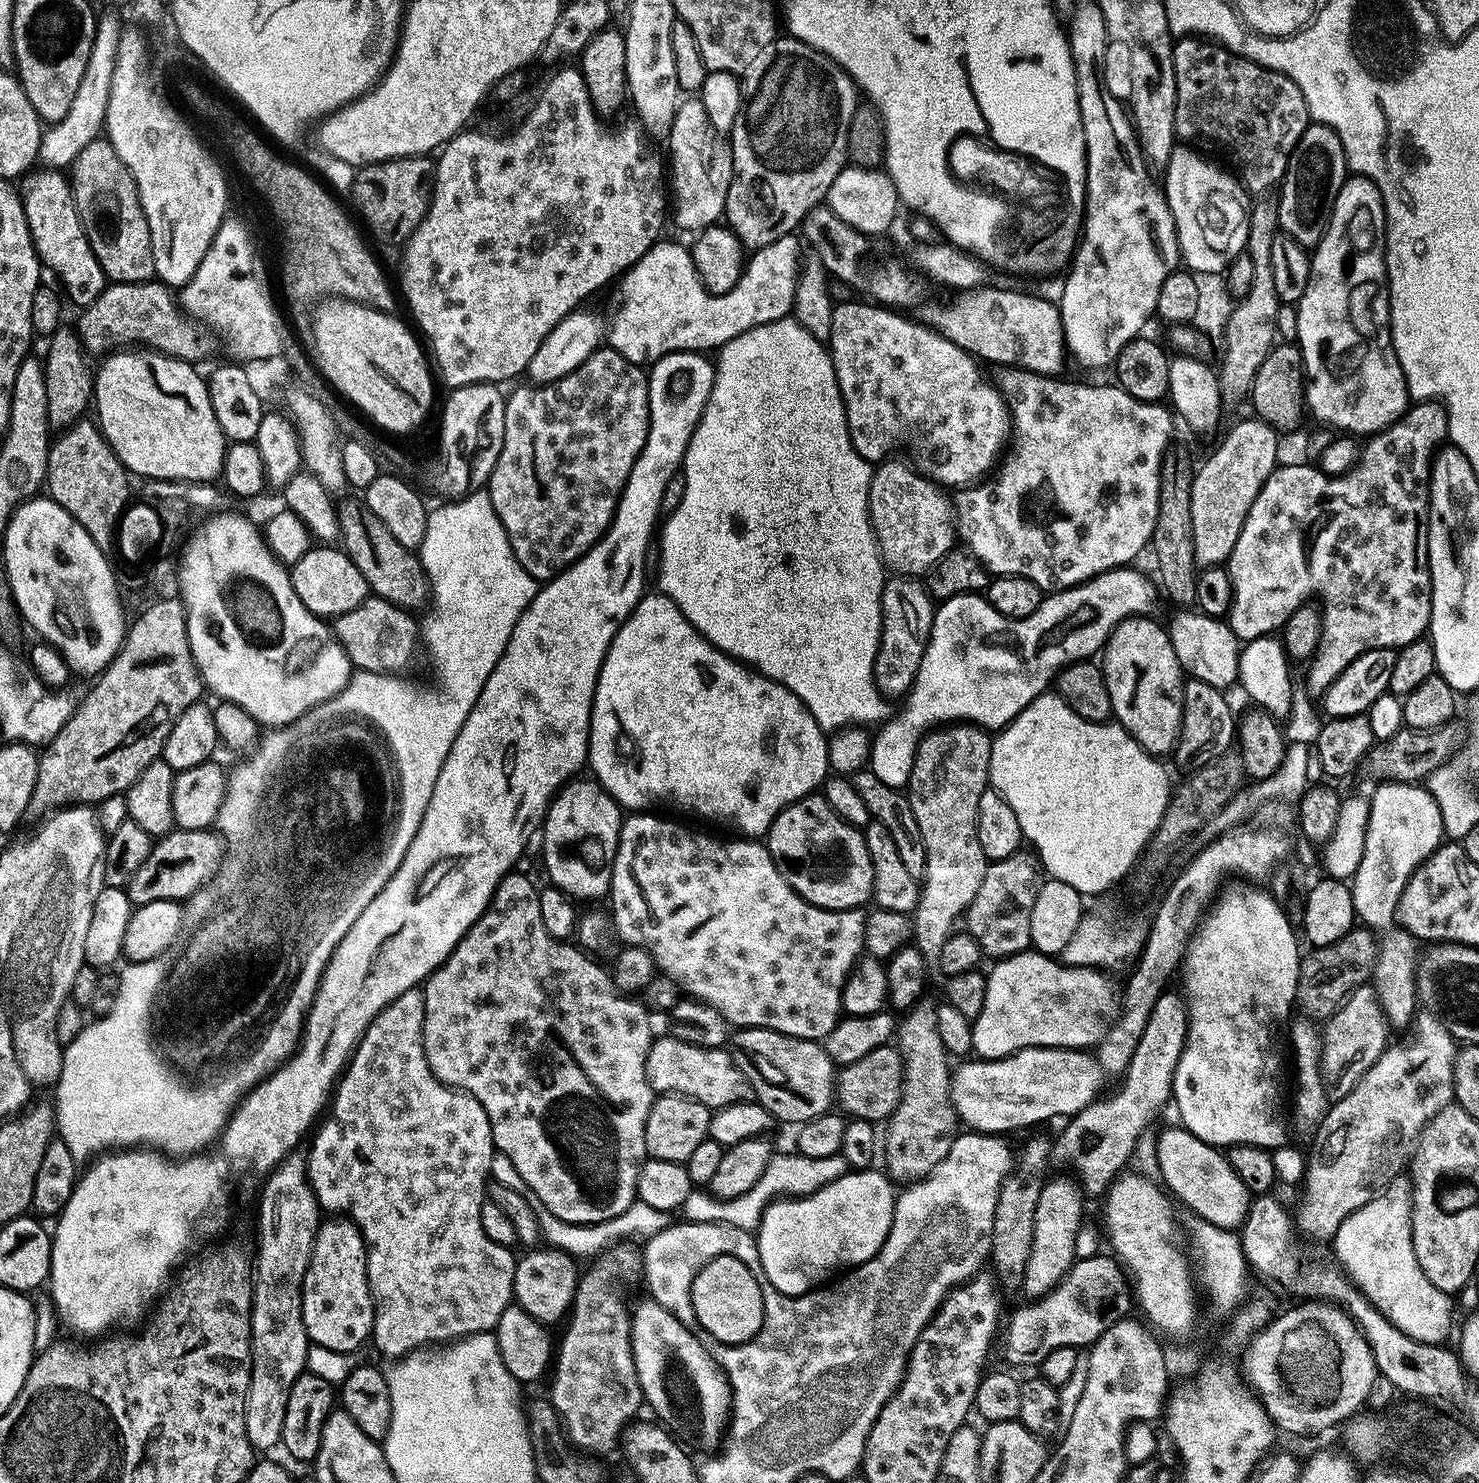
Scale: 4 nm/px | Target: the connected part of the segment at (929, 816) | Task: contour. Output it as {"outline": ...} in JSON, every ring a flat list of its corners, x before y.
{"outline":[[946,723,925,733,914,756,906,795,910,802,910,810,914,810,914,819,918,822,918,830,926,850,920,901,916,903,914,913,914,944,920,949,921,957,929,961,932,959,932,962,939,961,942,948,952,937,954,931,952,923,967,913,974,894,978,894,978,886,982,886,982,878,986,878,990,862,984,856,982,846,978,842,976,819,978,798,982,798,982,794,990,788,988,771,992,757,992,741,993,737,977,724]]}

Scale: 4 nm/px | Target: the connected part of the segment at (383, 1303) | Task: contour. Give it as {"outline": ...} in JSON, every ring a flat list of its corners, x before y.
{"outline":[[419,987,406,990,399,998,393,1000,391,1004,386,1005,383,1010,378,1013,372,1020,372,1025,364,1031,364,1036,356,1045,356,1051,350,1057,350,1063,347,1065,346,1071,343,1073,339,1084,337,1085,334,1099,330,1104,330,1112,332,1108,332,1120,328,1120,324,1125,319,1125,320,1133,316,1136,316,1141,312,1144,312,1149,307,1149,306,1159,308,1162,308,1181,312,1184,312,1189,316,1195,321,1209,328,1214,346,1214,347,1219,359,1228,364,1245,368,1253,366,1254,366,1274,368,1275,368,1285,370,1286,370,1294,372,1295,372,1305,376,1311,376,1317,372,1323,371,1343,376,1343,376,1348,384,1356,392,1356,388,1358,399,1358,406,1356,410,1352,416,1351,417,1348,426,1348,429,1346,444,1346,449,1342,455,1341,457,1338,465,1336,473,1336,476,1332,492,1332,495,1329,498,1318,502,1318,502,1314,513,1303,514,1297,512,1287,514,1286,514,1270,516,1269,517,1257,514,1255,513,1249,506,1246,498,1246,498,1242,490,1242,490,1238,486,1238,486,1230,482,1230,482,1206,486,1199,486,1189,490,1183,490,1173,492,1164,492,1155,494,1153,494,1145,492,1142,492,1127,490,1126,490,1118,486,1118,486,1110,482,1110,482,1106,478,1102,478,1098,474,1098,469,1092,462,1092,458,1088,452,1088,448,1084,443,1084,430,1068,430,1062,426,1056,424,1049,424,993]]}

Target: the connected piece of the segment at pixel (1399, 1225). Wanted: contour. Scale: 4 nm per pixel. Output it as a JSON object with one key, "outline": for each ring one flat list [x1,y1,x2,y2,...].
{"outline":[[1396,1176,1375,1198,1343,1220,1330,1246,1352,1284,1392,1325,1416,1341,1441,1344,1447,1341,1452,1326,1451,1297,1430,1282,1414,1255,1412,1202,1411,1177]]}

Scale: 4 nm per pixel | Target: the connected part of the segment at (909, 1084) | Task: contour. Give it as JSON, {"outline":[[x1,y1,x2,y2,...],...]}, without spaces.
{"outline":[[928,999,917,1000,911,1008,907,1009,905,1016,908,1017,899,1021,898,1047,900,1055,904,1057,904,1092,900,1095,898,1106,886,1121,888,1133,883,1133,882,1136,882,1164,883,1160,885,1164,883,1167,893,1181,901,1180,901,1185,904,1186,928,1177,940,1165,942,1158,946,1158,946,1154,950,1154,950,1146,954,1146,956,1137,962,1128,962,1121,956,1115,956,1103,952,1101,954,1072,951,1067,948,1069,950,1055,939,1033,938,1004,936,1000]]}

